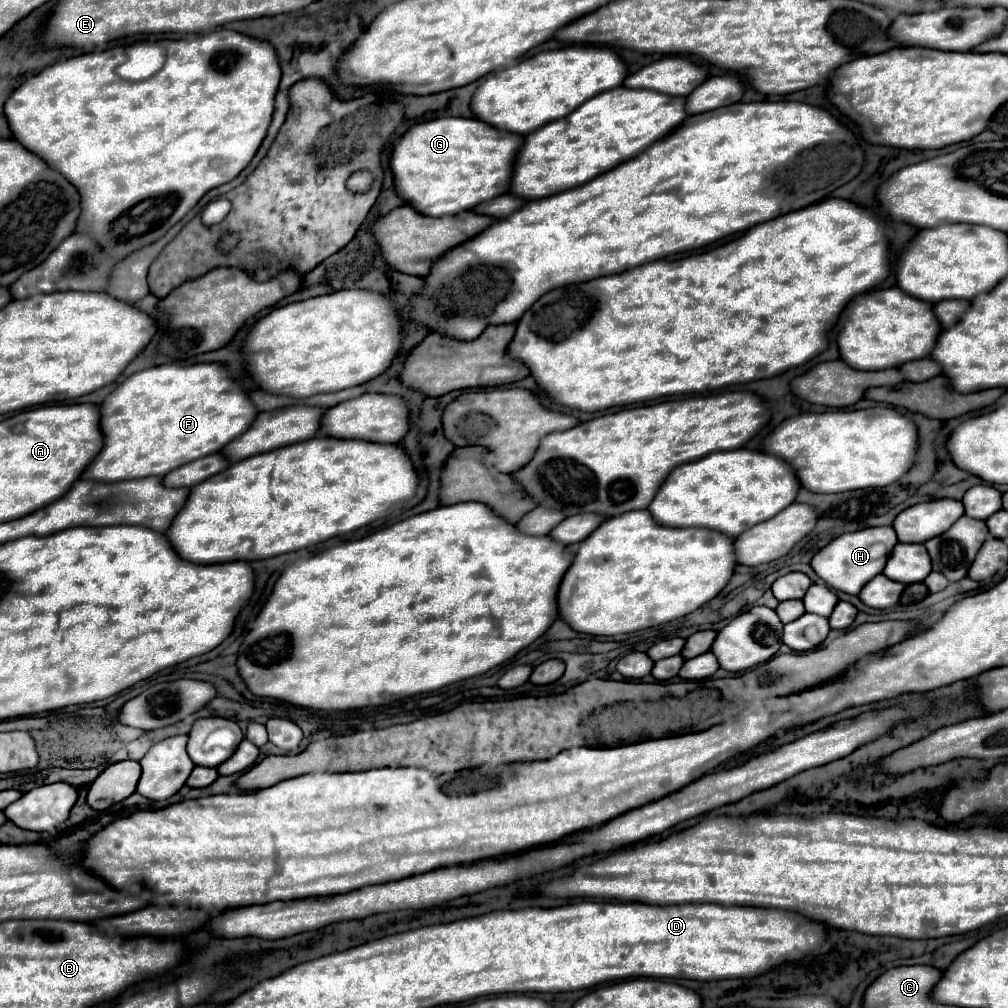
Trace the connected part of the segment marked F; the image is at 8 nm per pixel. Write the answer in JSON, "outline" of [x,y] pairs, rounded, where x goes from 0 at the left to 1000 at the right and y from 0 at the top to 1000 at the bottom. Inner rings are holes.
{"outline":[[[164,360],[136,368],[102,398],[104,441],[82,475],[120,477],[168,467],[219,447],[253,418],[255,404],[219,360]]]}

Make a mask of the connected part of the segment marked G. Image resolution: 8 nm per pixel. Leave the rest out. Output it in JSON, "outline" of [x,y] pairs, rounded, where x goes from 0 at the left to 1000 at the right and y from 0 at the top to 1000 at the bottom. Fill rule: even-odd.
{"outline":[[[438,116],[432,120],[416,122],[408,126],[390,146],[388,152],[388,168],[392,176],[392,188],[396,195],[400,195],[408,205],[420,209],[420,213],[439,215],[453,213],[459,209],[471,207],[471,203],[491,197],[495,193],[505,191],[507,186],[507,156],[511,156],[511,148],[519,144],[519,134],[511,134],[505,130],[497,130],[487,126],[475,118],[463,116]]]}

